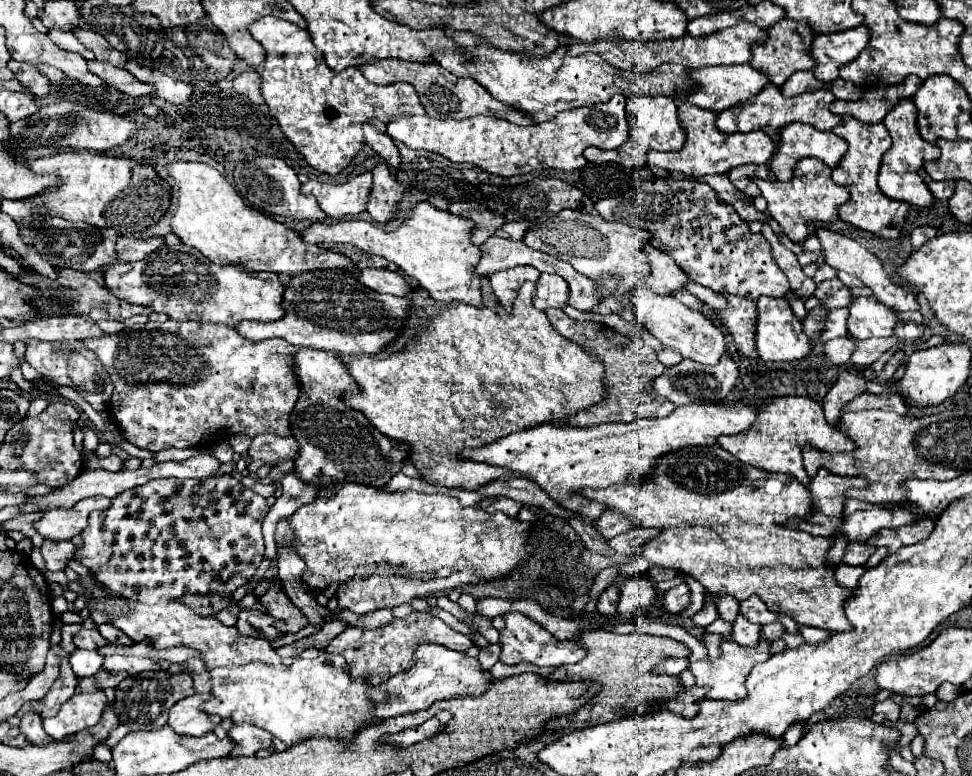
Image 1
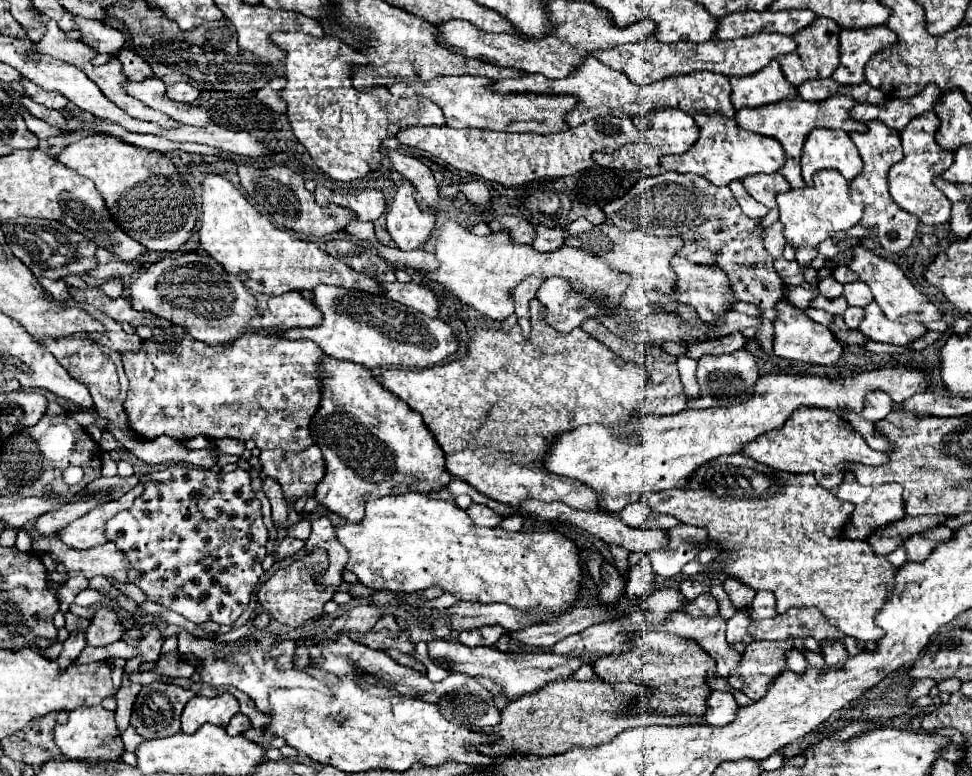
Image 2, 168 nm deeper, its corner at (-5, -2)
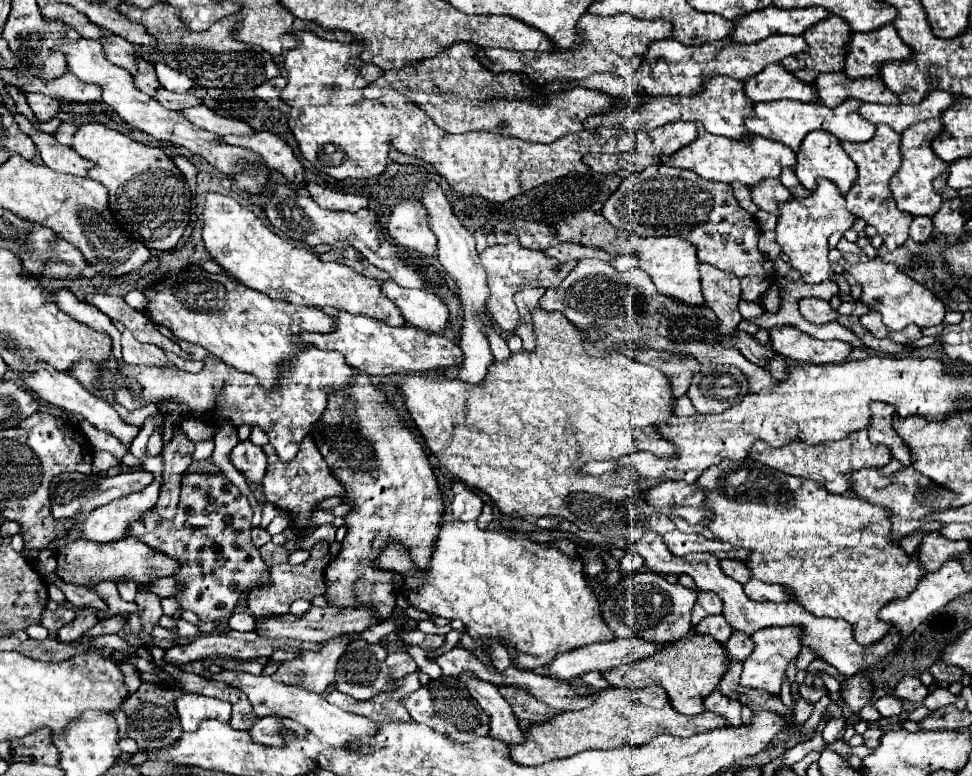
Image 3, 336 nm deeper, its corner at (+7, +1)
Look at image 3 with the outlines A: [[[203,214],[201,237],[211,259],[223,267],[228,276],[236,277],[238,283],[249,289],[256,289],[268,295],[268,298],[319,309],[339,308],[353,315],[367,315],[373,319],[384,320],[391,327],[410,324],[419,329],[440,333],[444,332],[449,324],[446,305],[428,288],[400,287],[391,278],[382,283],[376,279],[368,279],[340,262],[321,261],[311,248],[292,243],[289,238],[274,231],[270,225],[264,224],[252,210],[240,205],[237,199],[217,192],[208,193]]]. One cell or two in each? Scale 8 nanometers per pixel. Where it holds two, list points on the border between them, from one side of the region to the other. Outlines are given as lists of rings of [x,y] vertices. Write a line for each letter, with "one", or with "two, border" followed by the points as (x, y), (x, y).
A: two, border (382, 283), (380, 290), (394, 303), (407, 323)

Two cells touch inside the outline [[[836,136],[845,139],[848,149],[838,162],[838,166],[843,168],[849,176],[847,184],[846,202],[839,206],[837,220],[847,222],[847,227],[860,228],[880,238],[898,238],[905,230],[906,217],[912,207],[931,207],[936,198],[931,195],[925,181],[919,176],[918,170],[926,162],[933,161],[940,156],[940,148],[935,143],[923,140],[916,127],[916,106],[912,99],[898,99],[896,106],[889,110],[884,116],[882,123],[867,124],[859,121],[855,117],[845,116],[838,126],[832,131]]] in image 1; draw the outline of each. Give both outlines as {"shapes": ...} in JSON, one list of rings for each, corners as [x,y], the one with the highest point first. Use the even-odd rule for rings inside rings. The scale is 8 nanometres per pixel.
{"shapes":[[[[898,99],[896,106],[884,116],[882,123],[891,136],[892,145],[883,155],[878,173],[878,186],[885,196],[891,199],[908,202],[914,207],[931,207],[936,198],[931,195],[925,181],[919,176],[918,170],[926,162],[933,161],[940,156],[940,148],[935,143],[923,140],[916,127],[916,106],[912,99]]],[[[845,116],[832,131],[836,136],[845,139],[848,149],[838,162],[849,176],[846,202],[839,206],[837,220],[847,222],[847,227],[860,228],[880,238],[898,238],[905,230],[906,217],[912,205],[908,202],[891,199],[885,196],[878,186],[878,173],[885,151],[892,145],[891,136],[883,123],[867,124],[855,117]]]]}

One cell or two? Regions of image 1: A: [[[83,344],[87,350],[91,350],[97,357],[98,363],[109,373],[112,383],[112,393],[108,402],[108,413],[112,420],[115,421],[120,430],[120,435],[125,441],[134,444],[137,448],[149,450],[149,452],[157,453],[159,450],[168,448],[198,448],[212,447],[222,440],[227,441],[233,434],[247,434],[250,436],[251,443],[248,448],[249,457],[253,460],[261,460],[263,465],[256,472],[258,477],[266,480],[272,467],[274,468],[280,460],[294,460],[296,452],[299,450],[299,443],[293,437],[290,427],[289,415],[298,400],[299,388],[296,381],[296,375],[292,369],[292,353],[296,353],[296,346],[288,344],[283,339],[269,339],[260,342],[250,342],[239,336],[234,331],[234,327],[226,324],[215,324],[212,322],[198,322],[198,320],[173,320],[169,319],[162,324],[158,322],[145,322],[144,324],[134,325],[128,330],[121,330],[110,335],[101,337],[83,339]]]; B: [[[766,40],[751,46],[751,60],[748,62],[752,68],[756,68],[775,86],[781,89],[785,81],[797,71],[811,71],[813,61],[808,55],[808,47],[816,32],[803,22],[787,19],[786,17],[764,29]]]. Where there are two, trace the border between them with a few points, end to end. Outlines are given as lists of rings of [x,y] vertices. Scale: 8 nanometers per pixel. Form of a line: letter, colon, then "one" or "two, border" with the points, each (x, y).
A: two, border (291, 435), (268, 430), (259, 432), (252, 439)
B: one

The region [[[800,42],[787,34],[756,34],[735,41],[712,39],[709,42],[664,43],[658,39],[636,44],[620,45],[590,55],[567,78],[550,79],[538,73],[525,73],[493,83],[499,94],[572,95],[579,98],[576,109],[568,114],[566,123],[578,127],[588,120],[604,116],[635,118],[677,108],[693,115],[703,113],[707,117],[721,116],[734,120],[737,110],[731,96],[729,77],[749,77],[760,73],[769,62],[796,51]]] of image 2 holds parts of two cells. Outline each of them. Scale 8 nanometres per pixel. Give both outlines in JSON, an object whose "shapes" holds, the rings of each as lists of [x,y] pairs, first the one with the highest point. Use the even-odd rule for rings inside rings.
{"shapes":[[[[756,34],[751,37],[739,38],[735,41],[712,39],[709,42],[675,42],[664,43],[658,39],[636,44],[620,45],[615,49],[595,53],[595,58],[604,64],[620,71],[638,86],[649,86],[653,82],[664,81],[665,78],[691,73],[717,73],[727,77],[749,77],[760,73],[769,62],[796,51],[800,42],[796,36],[787,34]]],[[[590,55],[567,78],[550,79],[538,73],[525,73],[515,77],[493,83],[493,90],[499,94],[545,94],[545,95],[572,95],[579,98],[576,109],[568,114],[566,123],[571,127],[578,127],[588,120],[604,116],[617,118],[635,118],[659,112],[662,109],[677,108],[693,115],[703,113],[707,117],[721,116],[726,120],[734,120],[737,110],[731,96],[732,88],[729,77],[717,73],[691,73],[681,76],[668,77],[664,81],[653,82],[649,86],[638,86],[630,81],[620,71]]]]}

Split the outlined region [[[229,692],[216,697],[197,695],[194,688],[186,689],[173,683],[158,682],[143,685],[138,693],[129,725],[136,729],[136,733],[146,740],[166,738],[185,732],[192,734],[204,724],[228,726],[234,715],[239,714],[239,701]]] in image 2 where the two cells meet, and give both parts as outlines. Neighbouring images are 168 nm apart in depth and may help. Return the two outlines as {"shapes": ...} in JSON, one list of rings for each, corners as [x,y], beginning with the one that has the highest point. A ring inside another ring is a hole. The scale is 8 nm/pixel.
{"shapes":[[[[158,682],[143,685],[138,693],[129,725],[136,729],[136,733],[146,740],[166,738],[181,732],[181,714],[186,704],[196,695],[194,688],[186,689],[173,683]]],[[[229,692],[216,697],[194,695],[181,714],[181,732],[192,734],[204,724],[228,726],[234,715],[239,714],[239,701]]]]}

